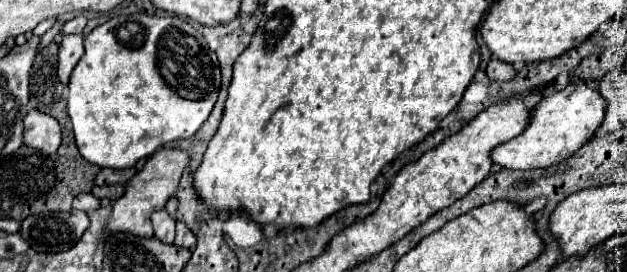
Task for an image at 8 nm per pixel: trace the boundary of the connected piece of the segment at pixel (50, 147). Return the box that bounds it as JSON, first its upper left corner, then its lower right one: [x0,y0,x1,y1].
[24,110,60,154]

